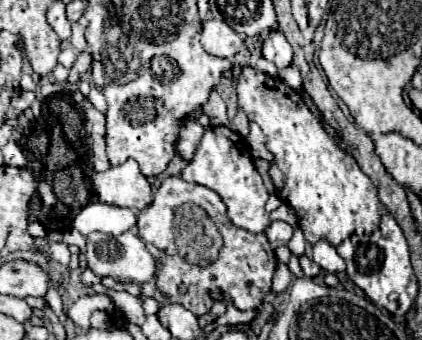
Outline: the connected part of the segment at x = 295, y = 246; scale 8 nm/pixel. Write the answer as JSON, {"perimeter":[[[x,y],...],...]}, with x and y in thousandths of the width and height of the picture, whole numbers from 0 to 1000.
{"perimeter":[[[701,674],[701,685],[697,685],[697,697],[687,703],[682,726],[687,726],[692,750],[701,750],[701,756],[720,750],[720,732],[725,732],[725,709],[720,709],[720,691],[716,691],[716,679],[711,679],[711,674]]]}

